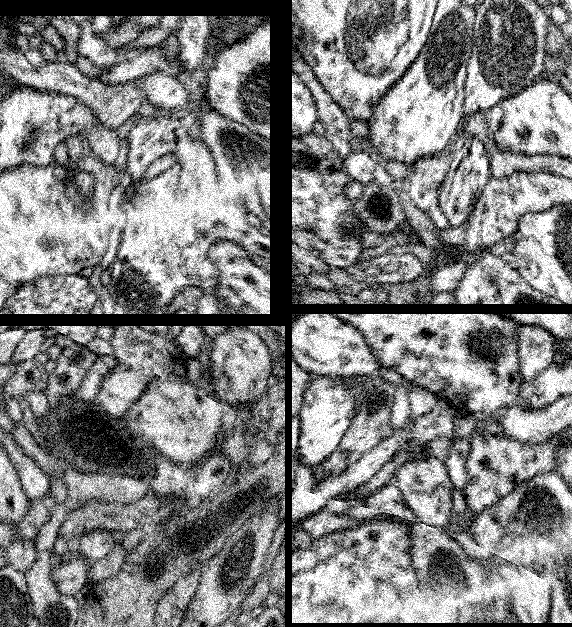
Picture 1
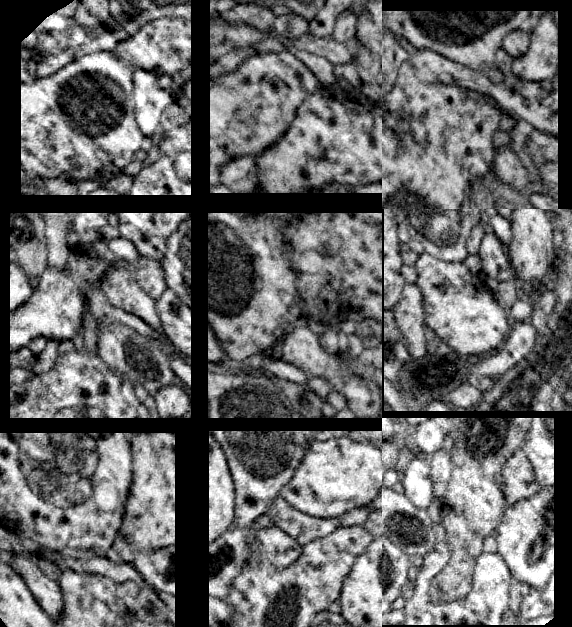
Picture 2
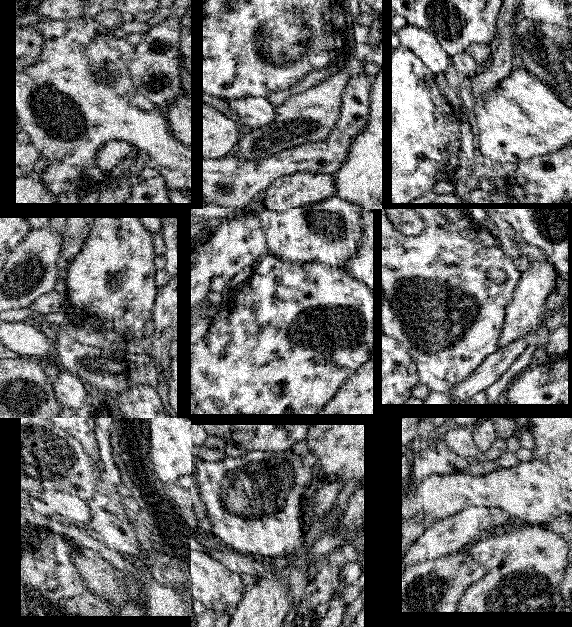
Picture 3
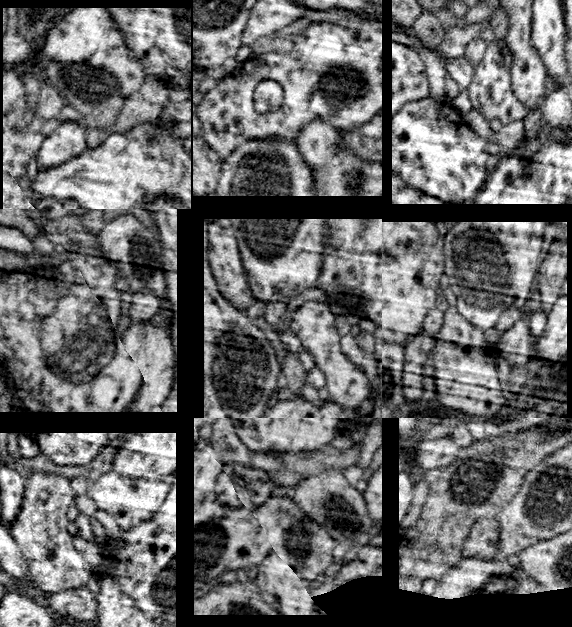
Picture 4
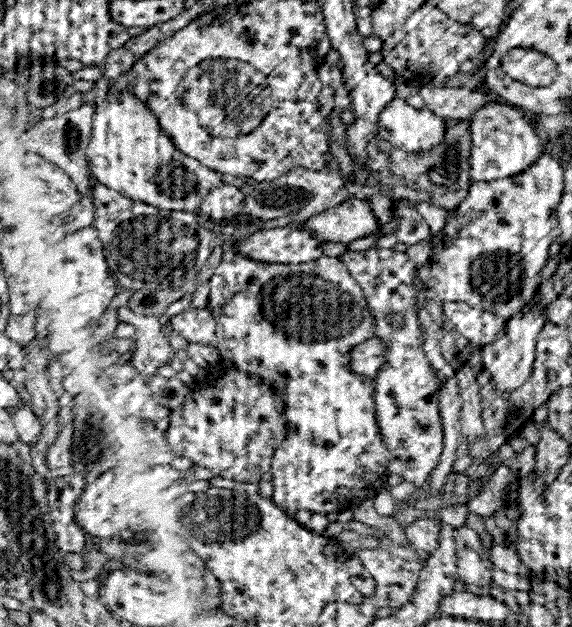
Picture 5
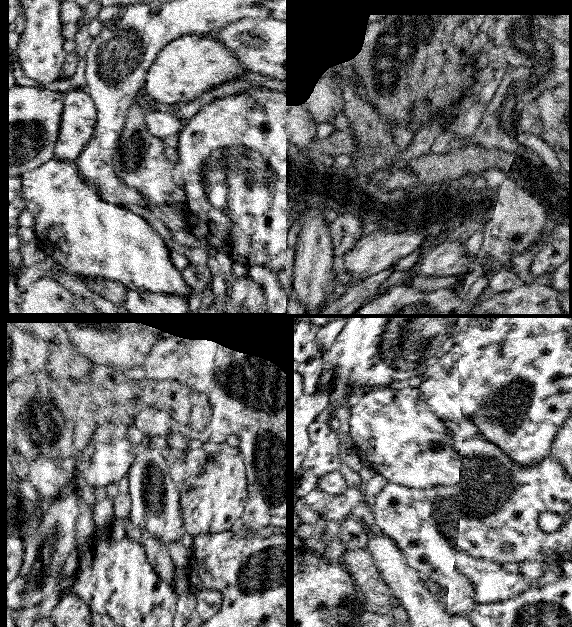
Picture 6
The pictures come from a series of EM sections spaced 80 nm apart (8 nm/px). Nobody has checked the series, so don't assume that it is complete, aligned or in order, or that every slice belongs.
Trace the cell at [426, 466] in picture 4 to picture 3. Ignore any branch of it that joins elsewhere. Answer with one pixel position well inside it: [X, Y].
[70, 388]

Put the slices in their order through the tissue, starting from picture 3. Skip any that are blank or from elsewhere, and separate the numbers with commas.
3, 6, 4, 2, 5, 1

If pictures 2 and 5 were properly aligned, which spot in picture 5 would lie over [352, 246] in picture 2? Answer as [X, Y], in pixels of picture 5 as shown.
[249, 427]

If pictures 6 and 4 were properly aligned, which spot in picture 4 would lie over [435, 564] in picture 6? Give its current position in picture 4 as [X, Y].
[350, 34]

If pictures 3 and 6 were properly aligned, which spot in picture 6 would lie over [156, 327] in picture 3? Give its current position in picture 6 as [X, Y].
[60, 605]

